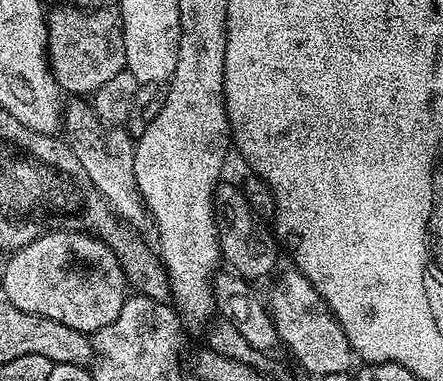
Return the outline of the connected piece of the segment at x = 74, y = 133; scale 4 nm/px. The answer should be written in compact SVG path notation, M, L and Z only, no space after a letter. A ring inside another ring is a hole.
M72 99L67 102L66 116L62 121L63 132L68 132L67 144L72 146L74 155L80 160L82 167L86 167L86 175L94 183L96 190L104 196L112 212L129 226L147 226L150 217L144 208L140 192L136 189L134 137L131 137L124 127L110 128L108 122L101 121L96 116L95 108L84 101L87 100Z

